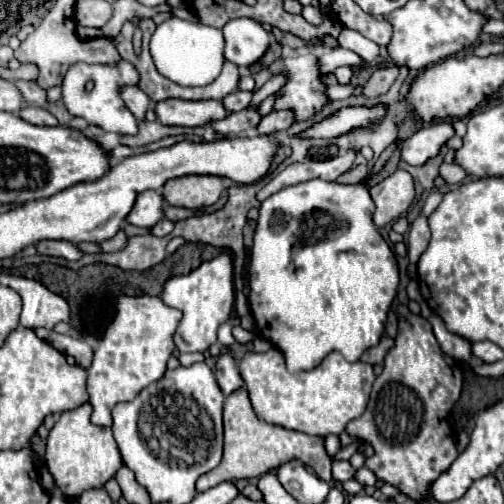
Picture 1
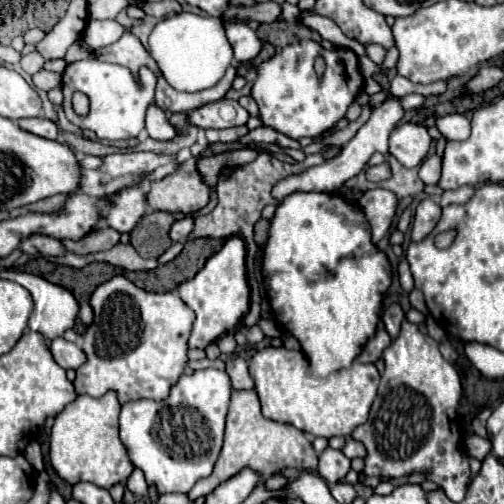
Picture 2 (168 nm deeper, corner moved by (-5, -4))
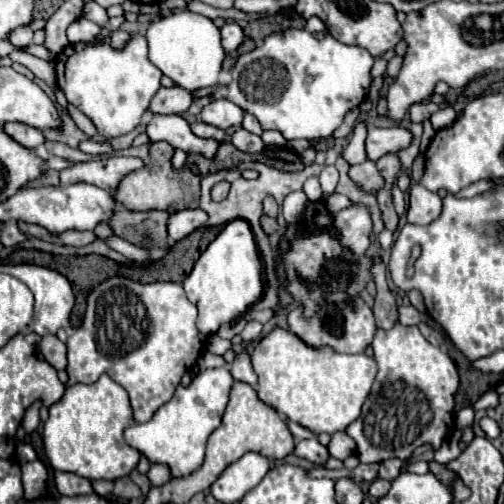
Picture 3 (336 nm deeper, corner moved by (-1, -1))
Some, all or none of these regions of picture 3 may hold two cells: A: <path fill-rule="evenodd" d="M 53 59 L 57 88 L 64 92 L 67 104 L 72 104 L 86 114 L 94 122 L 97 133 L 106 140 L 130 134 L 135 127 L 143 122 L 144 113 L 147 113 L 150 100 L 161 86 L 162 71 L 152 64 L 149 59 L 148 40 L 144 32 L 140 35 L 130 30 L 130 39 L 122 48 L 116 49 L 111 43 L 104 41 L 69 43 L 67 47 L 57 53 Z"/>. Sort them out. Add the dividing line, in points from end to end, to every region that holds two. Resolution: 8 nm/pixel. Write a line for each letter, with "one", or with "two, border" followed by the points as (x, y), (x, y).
A: one

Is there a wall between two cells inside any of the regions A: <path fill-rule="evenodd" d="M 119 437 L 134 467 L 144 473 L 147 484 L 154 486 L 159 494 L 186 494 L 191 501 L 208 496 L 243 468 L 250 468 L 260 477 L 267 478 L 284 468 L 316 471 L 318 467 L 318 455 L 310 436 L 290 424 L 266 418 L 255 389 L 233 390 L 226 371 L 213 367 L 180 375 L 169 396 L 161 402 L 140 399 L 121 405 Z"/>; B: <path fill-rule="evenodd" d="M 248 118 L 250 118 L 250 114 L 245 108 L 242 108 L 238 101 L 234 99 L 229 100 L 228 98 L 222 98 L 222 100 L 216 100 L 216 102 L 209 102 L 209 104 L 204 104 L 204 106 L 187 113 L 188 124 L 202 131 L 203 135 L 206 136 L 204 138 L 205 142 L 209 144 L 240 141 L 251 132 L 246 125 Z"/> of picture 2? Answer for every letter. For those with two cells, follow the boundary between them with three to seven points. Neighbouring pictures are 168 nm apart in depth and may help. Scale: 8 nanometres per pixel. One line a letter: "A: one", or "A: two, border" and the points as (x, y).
A: two, border (233, 390), (224, 420), (221, 449), (213, 469), (201, 478), (187, 495)
B: two, border (245, 125), (208, 128), (203, 132)

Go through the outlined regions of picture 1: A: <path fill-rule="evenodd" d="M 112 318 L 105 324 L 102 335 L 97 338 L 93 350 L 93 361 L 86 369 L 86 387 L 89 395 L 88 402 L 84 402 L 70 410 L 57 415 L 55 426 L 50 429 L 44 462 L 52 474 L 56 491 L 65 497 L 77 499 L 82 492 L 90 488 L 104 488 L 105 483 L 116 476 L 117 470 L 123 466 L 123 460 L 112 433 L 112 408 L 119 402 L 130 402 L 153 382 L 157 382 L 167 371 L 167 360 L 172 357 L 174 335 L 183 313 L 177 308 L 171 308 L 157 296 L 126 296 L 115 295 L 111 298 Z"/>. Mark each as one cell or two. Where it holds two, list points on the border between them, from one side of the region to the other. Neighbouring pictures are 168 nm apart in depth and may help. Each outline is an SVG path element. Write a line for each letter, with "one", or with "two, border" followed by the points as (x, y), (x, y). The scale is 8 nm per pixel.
A: two, border (88, 400), (92, 406), (90, 418), (99, 425), (109, 427)

